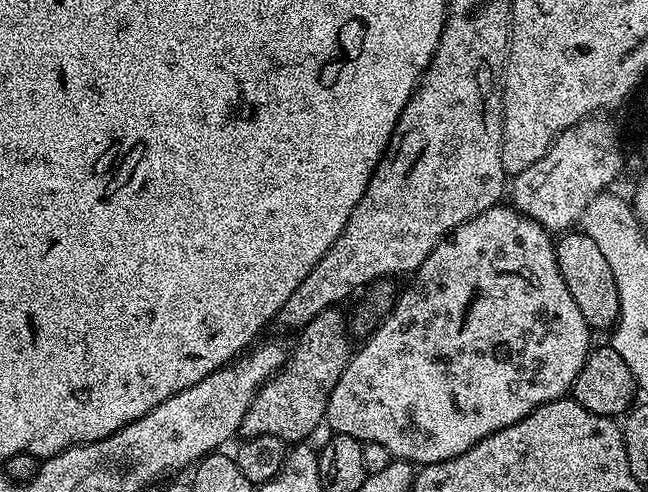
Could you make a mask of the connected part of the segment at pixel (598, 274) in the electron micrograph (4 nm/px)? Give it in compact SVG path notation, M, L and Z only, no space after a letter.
M569 230L555 241L558 270L566 282L566 290L570 290L578 310L582 310L582 318L586 318L589 329L611 329L620 316L618 306L618 288L614 286L614 274L606 263L602 250L598 250L594 238L579 230Z

